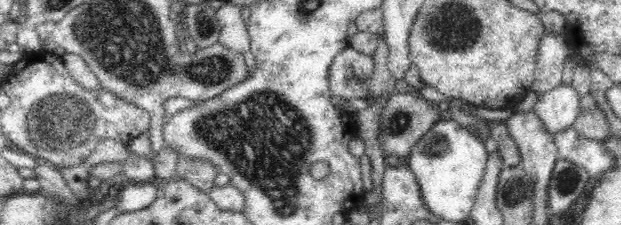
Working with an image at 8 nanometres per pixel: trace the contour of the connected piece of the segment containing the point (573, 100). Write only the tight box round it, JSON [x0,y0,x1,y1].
[531,82,580,137]

